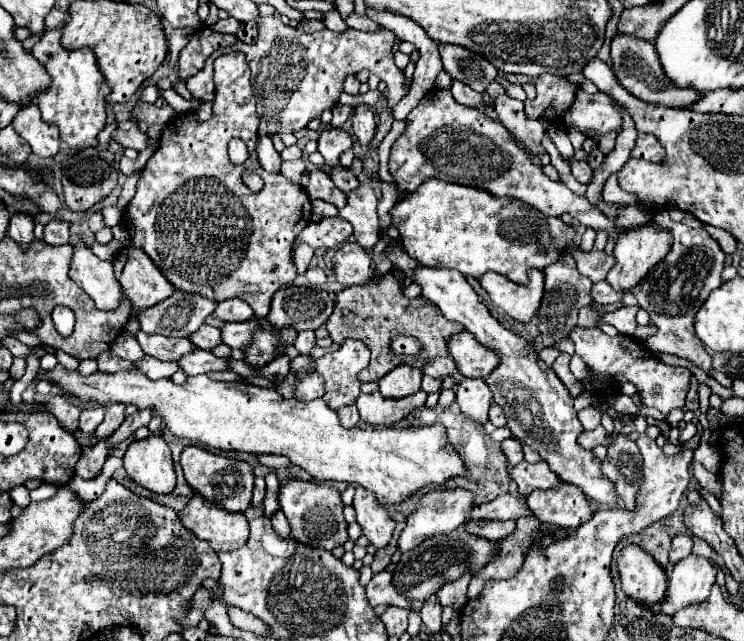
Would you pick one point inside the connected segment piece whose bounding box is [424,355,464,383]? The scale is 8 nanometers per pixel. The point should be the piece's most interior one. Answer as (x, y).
(443, 367)

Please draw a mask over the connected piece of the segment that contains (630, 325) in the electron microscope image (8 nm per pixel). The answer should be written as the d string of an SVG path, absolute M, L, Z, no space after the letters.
M624 306L620 307L620 309L616 309L616 311L612 311L612 313L606 313L606 315L598 321L598 327L604 325L604 323L610 323L610 325L614 325L620 333L624 333L624 335L634 335L634 333L636 333L636 327L638 327L638 323L636 323L636 311L639 311L639 309L639 306Z

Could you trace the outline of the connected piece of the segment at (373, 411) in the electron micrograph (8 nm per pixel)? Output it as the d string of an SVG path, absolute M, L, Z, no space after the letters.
M376 391L372 395L360 395L356 407L360 411L360 419L366 421L368 425L394 427L414 409L420 409L424 403L426 403L424 391L418 391L408 399L386 399Z

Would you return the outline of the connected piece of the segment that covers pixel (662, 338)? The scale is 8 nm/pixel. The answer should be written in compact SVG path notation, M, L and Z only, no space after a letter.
M668 211L654 213L654 219L660 221L660 225L670 227L674 235L674 245L670 253L636 287L614 291L608 281L600 281L592 287L592 299L596 303L610 305L622 299L626 293L634 293L634 297L638 299L638 305L650 313L652 323L658 327L658 333L646 339L646 347L652 353L664 351L664 353L680 355L694 363L696 367L709 372L712 369L712 357L706 353L706 347L692 333L692 321L698 309L702 307L702 303L708 299L708 295L716 287L722 285L722 269L724 269L726 253L720 249L718 241L710 237L710 233L704 227L692 229L684 223L674 223Z

